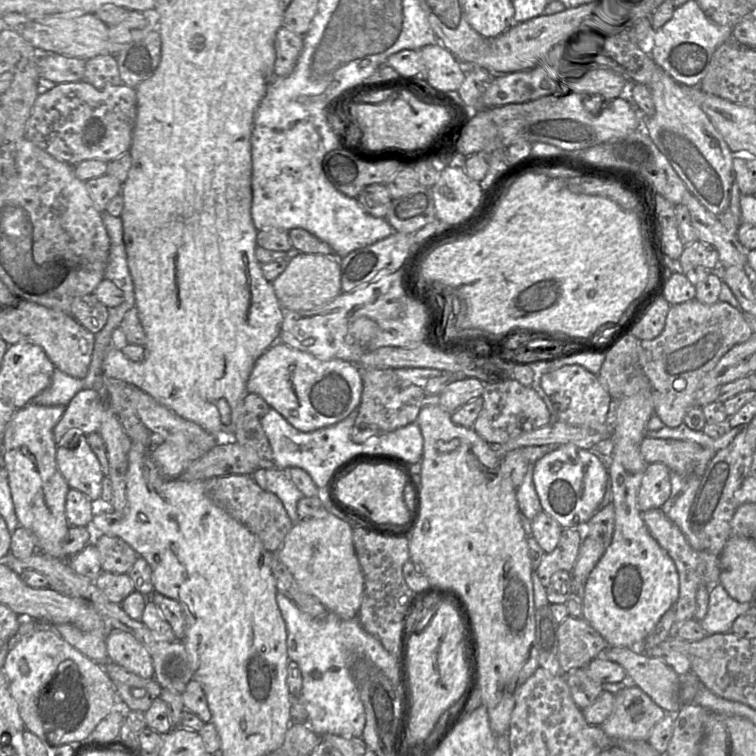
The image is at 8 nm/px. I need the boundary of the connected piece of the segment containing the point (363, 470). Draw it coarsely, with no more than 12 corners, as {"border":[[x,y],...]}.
{"border":[[362,464],[337,495],[375,521],[409,514],[397,465]]}

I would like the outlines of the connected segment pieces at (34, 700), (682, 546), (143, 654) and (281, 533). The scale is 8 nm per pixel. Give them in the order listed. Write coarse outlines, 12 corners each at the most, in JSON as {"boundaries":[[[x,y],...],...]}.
{"boundaries":[[[52,625],[2,670],[25,729],[89,738],[121,705],[103,665]],[[660,508],[641,512],[674,561],[675,628],[694,619],[701,586],[719,584],[719,556],[695,550]],[[110,629],[108,661],[142,678],[152,658],[131,634]],[[252,475],[205,480],[211,500],[278,552],[293,526]]]}

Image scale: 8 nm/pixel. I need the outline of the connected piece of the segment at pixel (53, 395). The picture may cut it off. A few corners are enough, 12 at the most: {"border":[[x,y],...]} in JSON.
{"border":[[56,368],[49,386],[31,403],[67,406],[84,389],[85,379]]}

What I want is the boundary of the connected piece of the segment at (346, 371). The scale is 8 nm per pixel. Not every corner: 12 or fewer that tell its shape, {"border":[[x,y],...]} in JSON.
{"border":[[278,341],[246,388],[312,432],[358,408],[362,370]]}

